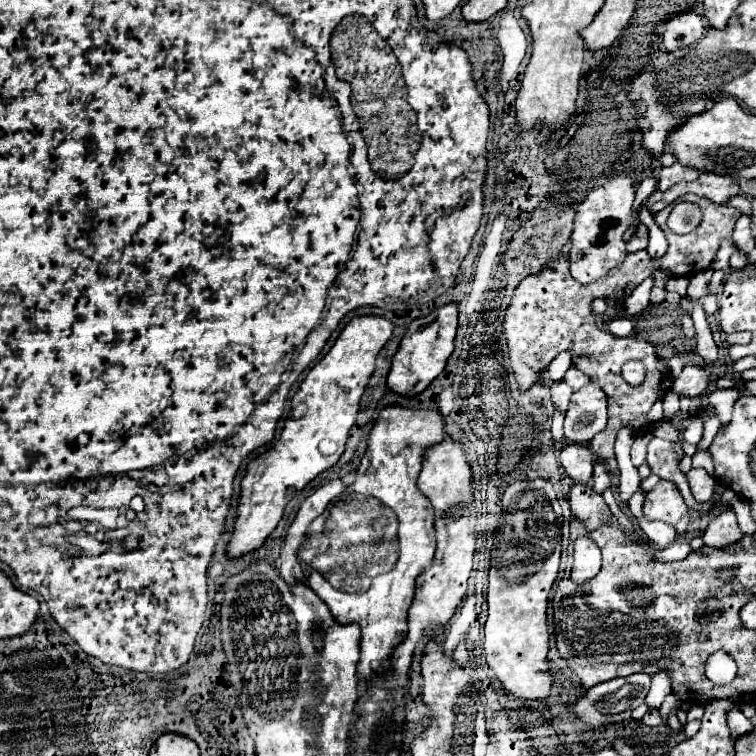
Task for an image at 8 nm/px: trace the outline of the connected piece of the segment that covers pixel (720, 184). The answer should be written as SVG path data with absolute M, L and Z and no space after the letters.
M702 173L696 181L681 182L672 185L658 203L654 203L648 211L654 215L658 211L662 211L666 205L674 203L676 199L680 199L686 193L696 193L698 197L706 197L718 205L726 205L734 195L740 193L740 187L734 179L730 179L728 175L714 175L714 173Z

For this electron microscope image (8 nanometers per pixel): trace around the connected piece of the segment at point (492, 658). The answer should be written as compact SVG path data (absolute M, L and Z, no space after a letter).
M546 557L538 573L528 577L524 583L510 583L498 577L498 571L492 571L492 581L488 587L488 621L486 621L486 663L496 673L506 691L514 693L524 701L544 701L550 695L554 677L548 677L550 671L546 657L550 651L550 633L546 623L548 593L558 575L560 557Z

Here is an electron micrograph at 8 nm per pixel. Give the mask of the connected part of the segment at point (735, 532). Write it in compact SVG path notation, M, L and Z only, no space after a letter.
M726 509L720 515L712 517L712 521L704 533L704 543L714 549L724 549L724 547L740 541L742 537L744 537L744 533L738 527L734 511Z

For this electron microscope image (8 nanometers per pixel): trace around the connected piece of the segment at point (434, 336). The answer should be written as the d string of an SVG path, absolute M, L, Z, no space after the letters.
M448 303L440 309L434 309L427 316L414 319L410 327L406 329L406 335L400 341L398 353L392 359L386 387L392 393L398 393L402 397L414 397L422 393L444 371L446 361L454 349L456 327L458 327L458 305L456 303Z

